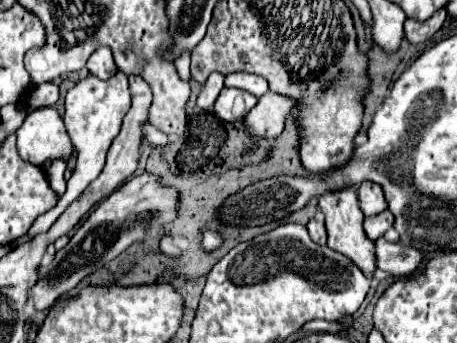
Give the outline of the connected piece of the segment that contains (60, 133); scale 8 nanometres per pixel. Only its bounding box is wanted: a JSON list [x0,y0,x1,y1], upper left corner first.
[16,107,74,167]

